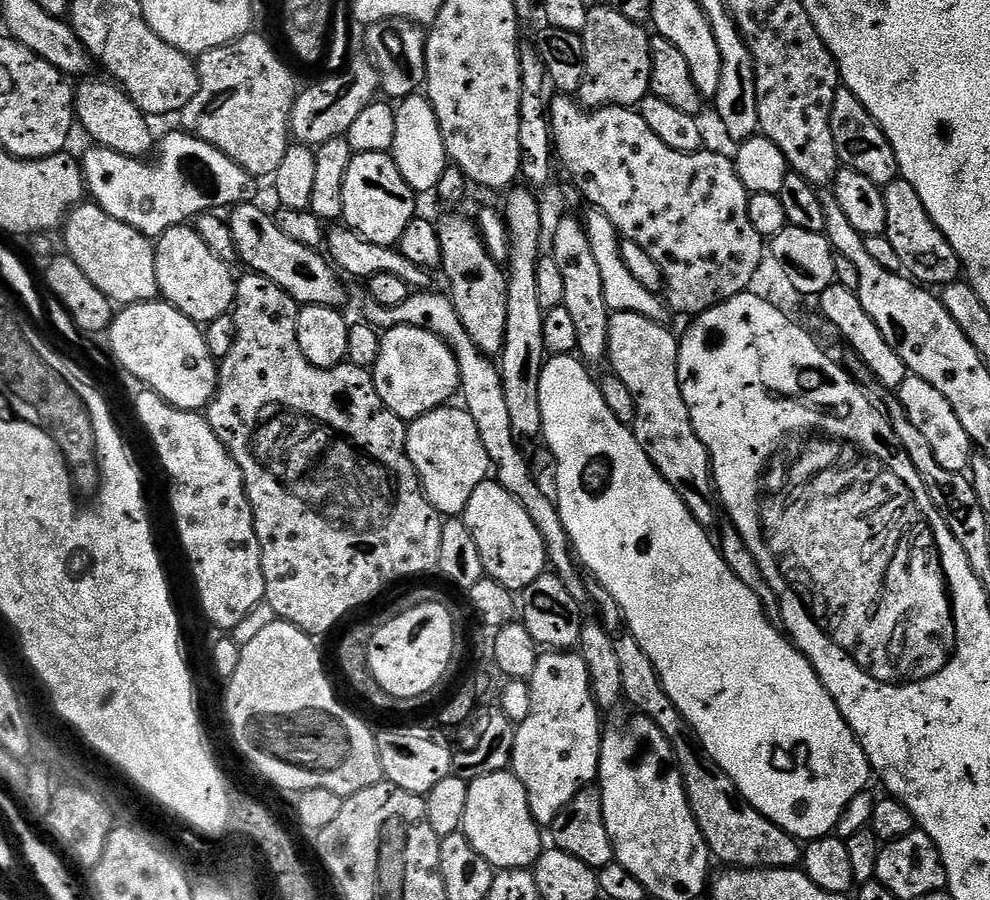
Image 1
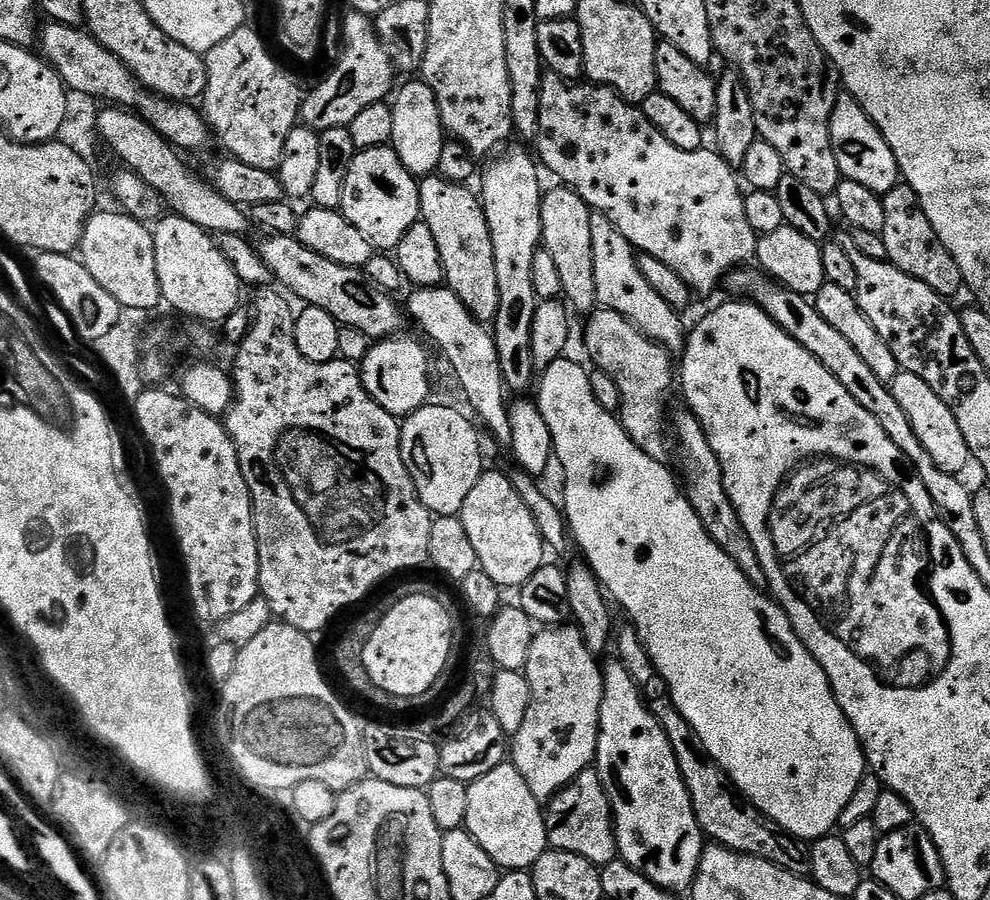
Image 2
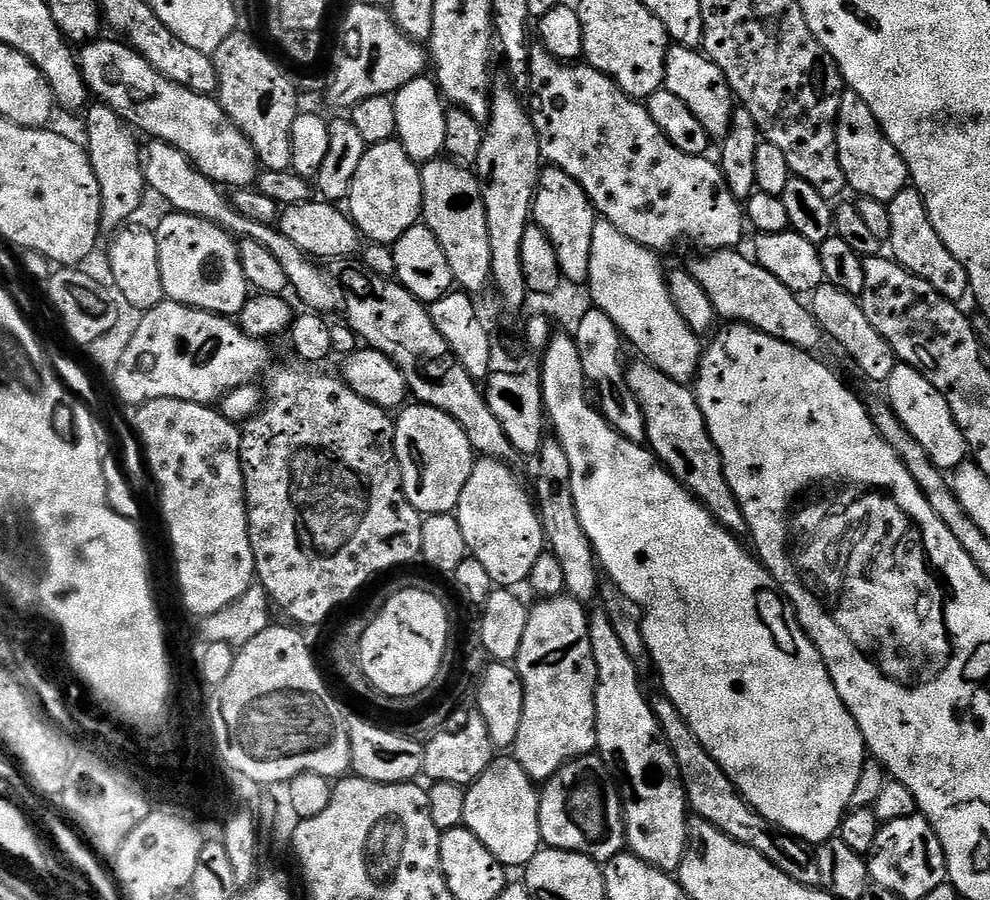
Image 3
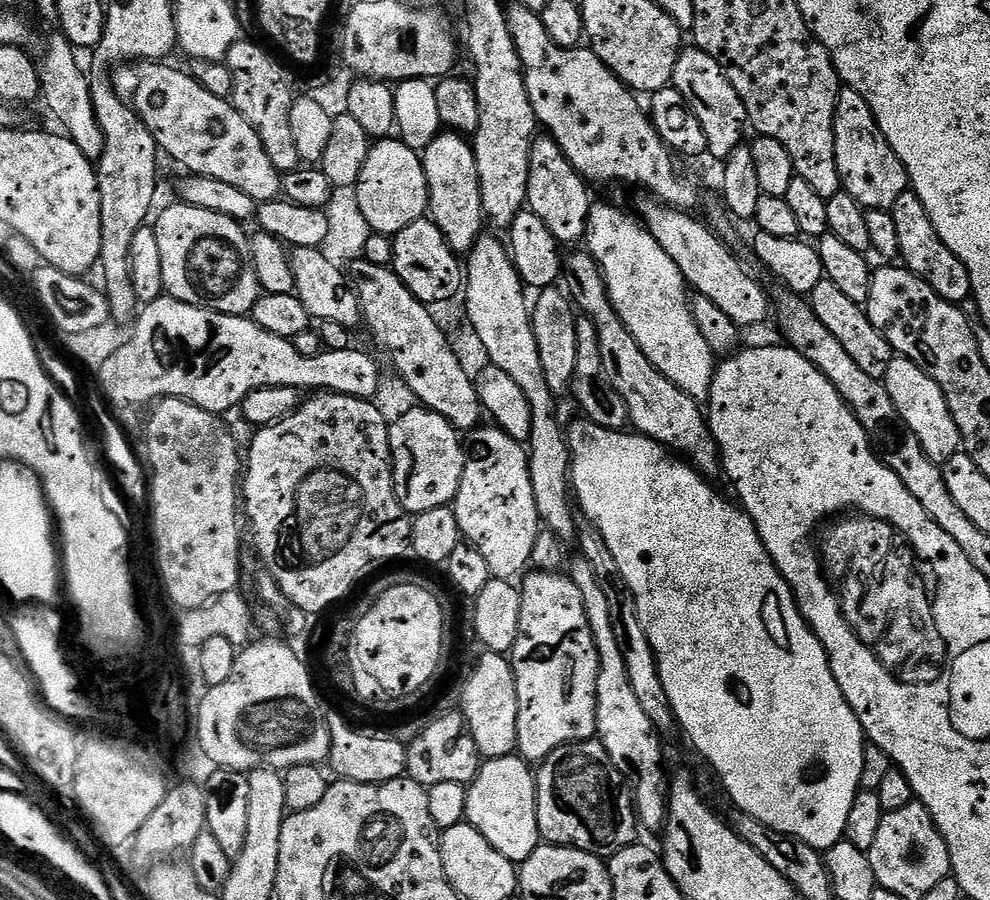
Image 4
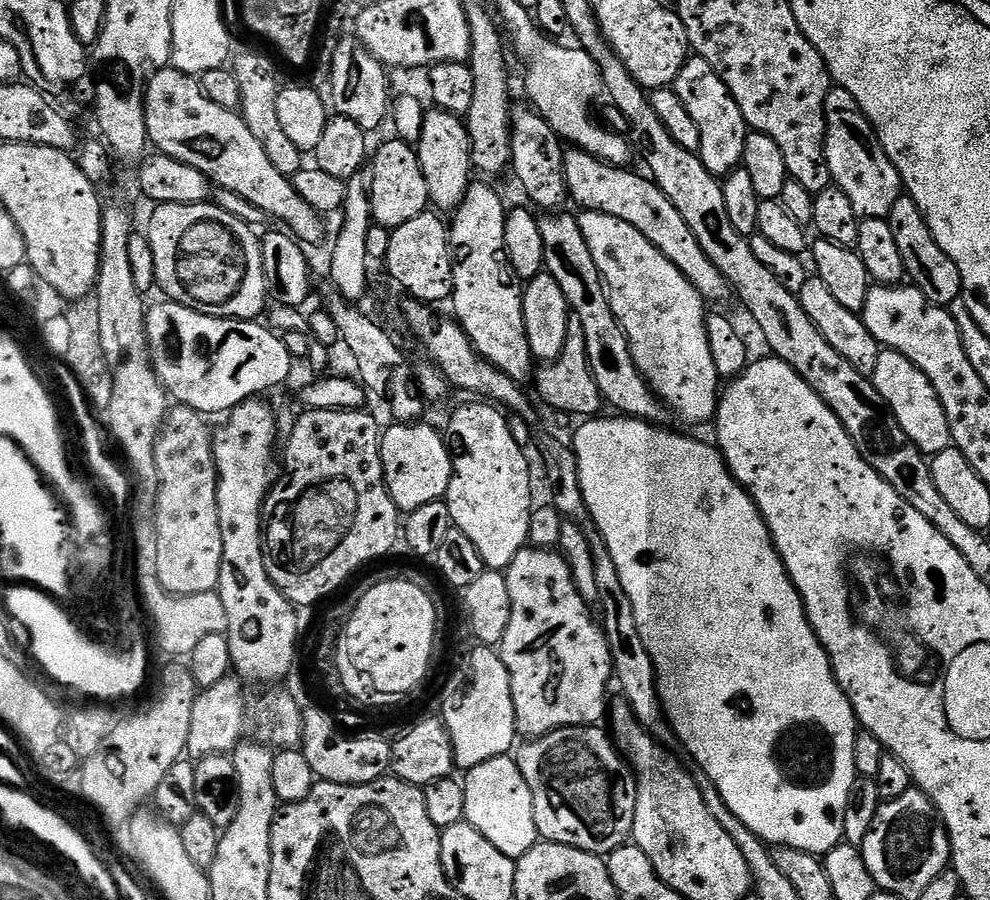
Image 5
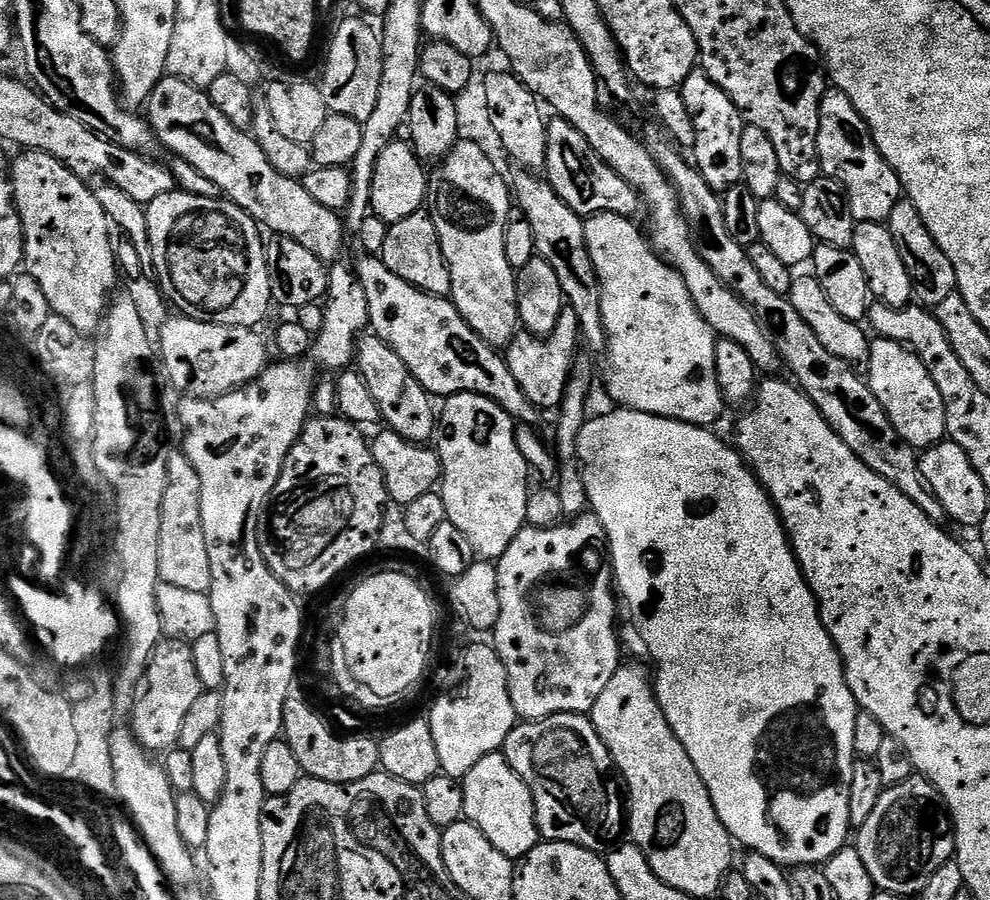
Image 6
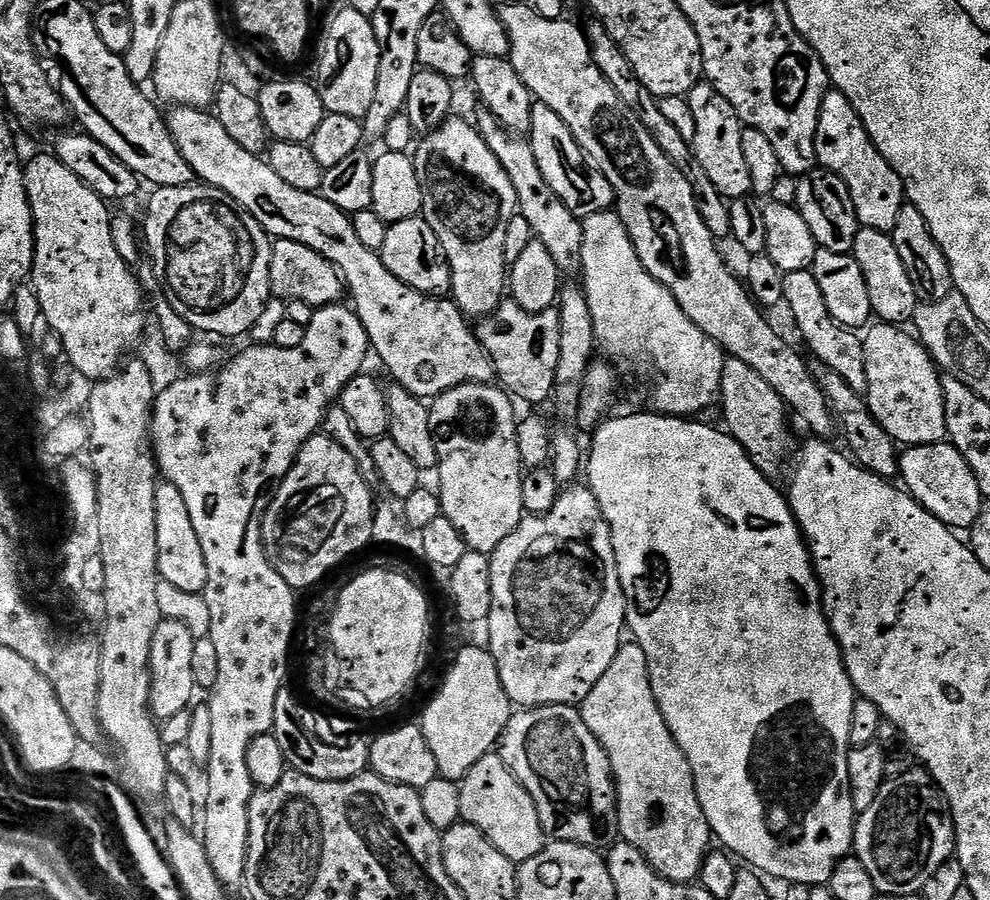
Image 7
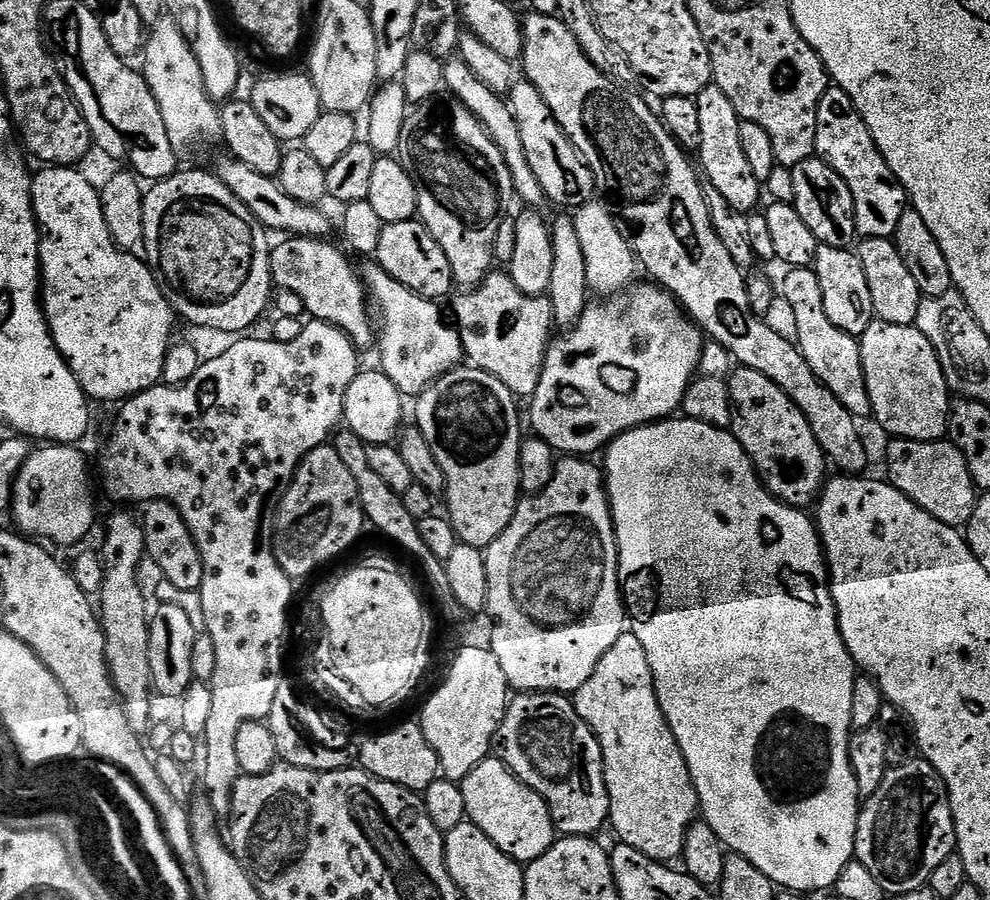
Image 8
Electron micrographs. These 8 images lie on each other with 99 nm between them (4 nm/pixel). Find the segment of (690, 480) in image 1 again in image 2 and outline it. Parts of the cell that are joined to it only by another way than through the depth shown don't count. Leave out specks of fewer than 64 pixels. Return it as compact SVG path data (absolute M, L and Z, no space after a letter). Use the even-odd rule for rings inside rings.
M597 307L587 320L584 344L588 347L589 358L612 379L612 384L620 395L620 412L618 411L620 424L634 442L634 446L650 454L650 458L661 462L667 461L673 445L666 431L664 403L668 400L668 391L674 388L673 357L668 349L642 335L625 316L614 310Z

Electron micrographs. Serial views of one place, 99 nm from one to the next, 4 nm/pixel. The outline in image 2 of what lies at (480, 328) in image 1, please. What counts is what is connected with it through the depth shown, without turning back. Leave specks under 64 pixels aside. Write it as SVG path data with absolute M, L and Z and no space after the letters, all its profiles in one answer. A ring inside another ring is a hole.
M438 174L423 177L419 186L420 220L430 226L430 234L434 234L434 242L438 242L447 287L452 288L458 298L462 298L462 306L466 306L474 319L481 322L495 320L498 314L498 277L494 271L494 242L490 238L490 226L486 222L479 195L473 189L471 192L471 187L443 180Z

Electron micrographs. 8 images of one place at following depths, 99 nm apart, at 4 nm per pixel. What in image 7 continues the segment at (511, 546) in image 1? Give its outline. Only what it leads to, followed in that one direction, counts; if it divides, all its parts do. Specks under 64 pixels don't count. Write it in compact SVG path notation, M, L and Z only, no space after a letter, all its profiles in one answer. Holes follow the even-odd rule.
M495 383L490 384L459 384L457 388L451 388L435 397L430 404L430 430L434 434L434 442L438 450L438 473L440 472L440 488L438 487L438 495L440 497L440 510L443 516L450 518L450 522L454 522L454 527L458 529L458 534L462 534L462 538L466 538L469 549L474 552L483 552L491 554L495 548L502 546L505 538L510 538L510 534L520 525L526 513L522 506L522 482L524 481L524 472L520 463L520 455L518 454L518 438L516 437L516 426L518 423L518 415L512 409L514 400L511 395L503 387L497 386Z

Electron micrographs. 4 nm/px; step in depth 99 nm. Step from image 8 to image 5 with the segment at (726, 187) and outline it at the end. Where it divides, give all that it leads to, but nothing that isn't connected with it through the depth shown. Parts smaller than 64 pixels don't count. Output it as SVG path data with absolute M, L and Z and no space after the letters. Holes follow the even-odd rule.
M692 54L682 66L678 74L674 90L678 98L682 98L682 106L690 110L690 118L698 122L698 134L700 135L700 151L698 153L702 166L712 176L723 178L730 172L735 172L741 167L744 158L746 138L750 131L744 121L742 110L738 110L738 102L730 94L730 90L718 78L714 66L706 62L706 58Z

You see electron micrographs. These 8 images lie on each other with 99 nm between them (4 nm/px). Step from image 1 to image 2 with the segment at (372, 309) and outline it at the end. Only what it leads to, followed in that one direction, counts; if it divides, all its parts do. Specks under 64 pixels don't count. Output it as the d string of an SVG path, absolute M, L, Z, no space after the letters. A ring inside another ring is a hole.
M447 286L412 290L408 296L408 308L406 304L406 316L436 343L437 350L448 359L469 406L476 411L475 419L488 427L487 435L495 440L497 445L510 445L509 405L504 402L506 389L502 366L498 362L498 346L491 331L481 321L472 317L466 306L462 306L462 298L458 298L458 294L454 294L454 290Z

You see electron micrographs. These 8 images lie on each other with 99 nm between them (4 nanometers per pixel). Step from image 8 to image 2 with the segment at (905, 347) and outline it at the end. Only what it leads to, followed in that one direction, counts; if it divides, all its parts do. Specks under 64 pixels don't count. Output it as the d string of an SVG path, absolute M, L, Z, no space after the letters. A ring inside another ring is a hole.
M902 370L893 378L890 387L898 406L906 410L906 418L910 418L910 426L914 426L918 442L922 442L922 446L926 446L926 454L934 458L934 466L951 476L963 473L963 468L970 464L970 457L966 438L962 438L962 430L958 430L958 418L954 418L950 406L946 406L946 402L942 402L942 398L938 398L938 394L918 378L918 374Z

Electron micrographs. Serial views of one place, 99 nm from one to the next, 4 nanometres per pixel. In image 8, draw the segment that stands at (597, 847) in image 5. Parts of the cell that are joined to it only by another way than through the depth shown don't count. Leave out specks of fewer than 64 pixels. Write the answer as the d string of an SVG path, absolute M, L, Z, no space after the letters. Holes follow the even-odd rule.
M525 692L508 701L502 722L492 740L495 759L501 760L523 784L530 786L548 804L552 825L561 837L597 835L600 827L609 823L610 798L604 777L602 750L592 733L592 727L576 712L576 705L567 695L558 692Z

